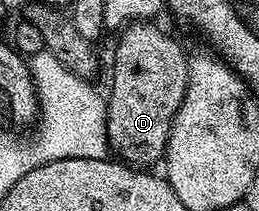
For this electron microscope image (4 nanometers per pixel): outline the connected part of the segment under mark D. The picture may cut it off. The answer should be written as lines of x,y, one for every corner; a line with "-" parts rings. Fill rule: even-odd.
137,21
123,32
124,35
116,45
116,60
112,63
112,92
107,92
106,102
108,105
108,146
111,154
117,160
123,161
128,165
146,165
142,163
156,163
165,158
168,150
168,138
172,129
178,109
182,105
182,101
186,97
186,89
188,88
188,65
190,62
189,56
184,56
184,51
163,31
160,27
155,27
157,24
152,21

